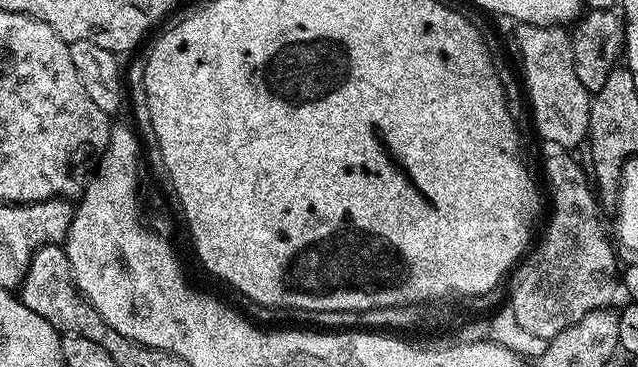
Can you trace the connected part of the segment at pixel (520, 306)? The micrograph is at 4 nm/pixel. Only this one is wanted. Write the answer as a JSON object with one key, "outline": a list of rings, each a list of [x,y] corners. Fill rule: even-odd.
{"outline":[[[552,151],[544,161],[544,181],[548,184],[548,197],[552,200],[552,214],[548,217],[548,226],[544,229],[544,238],[540,246],[533,248],[515,266],[511,274],[512,300],[510,306],[514,318],[531,335],[551,339],[557,337],[566,327],[578,323],[590,311],[605,308],[612,297],[612,288],[618,285],[618,267],[616,271],[616,253],[610,242],[604,238],[604,229],[600,226],[601,210],[598,198],[590,184],[589,174],[571,157],[568,151]]]}

